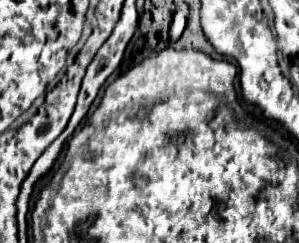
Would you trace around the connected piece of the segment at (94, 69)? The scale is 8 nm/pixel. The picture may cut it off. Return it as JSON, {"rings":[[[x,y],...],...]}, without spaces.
{"rings":[[[113,31],[111,37],[107,39],[107,43],[97,51],[95,59],[89,63],[87,73],[83,77],[83,85],[79,91],[79,99],[75,105],[75,111],[71,115],[71,119],[75,117],[75,123],[87,115],[93,99],[97,97],[101,85],[105,83],[105,79],[119,67],[121,59],[123,59],[123,35],[119,35],[119,31]]]}

